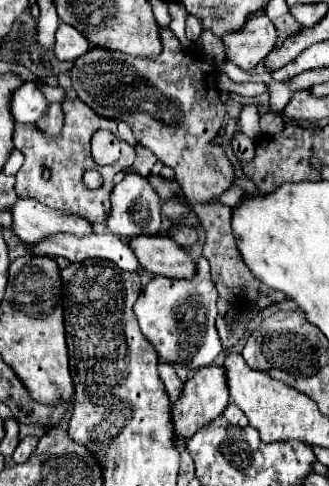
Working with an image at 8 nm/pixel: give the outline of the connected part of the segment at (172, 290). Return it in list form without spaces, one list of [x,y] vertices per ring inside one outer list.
[[[200,257],[198,261],[198,275],[190,281],[190,279],[168,279],[168,277],[154,277],[144,291],[140,293],[136,305],[134,305],[134,313],[138,317],[140,329],[142,333],[148,337],[148,341],[154,345],[158,357],[162,363],[168,365],[182,365],[186,367],[190,373],[210,365],[222,351],[220,345],[220,337],[218,331],[214,327],[214,319],[216,319],[216,289],[210,277],[210,265],[204,257]]]

